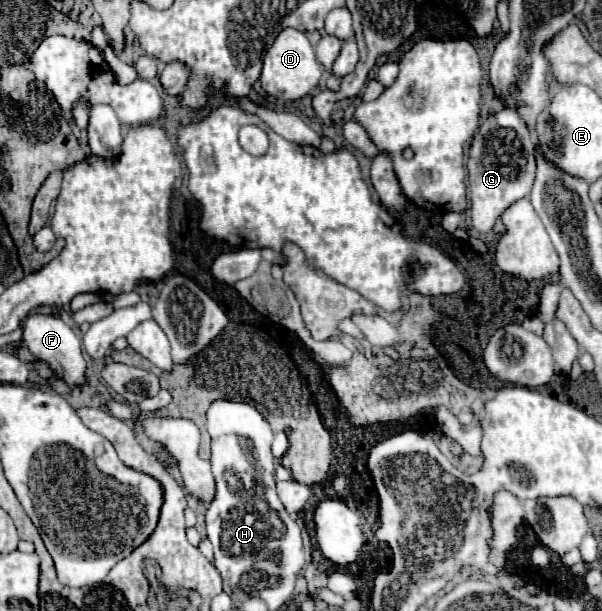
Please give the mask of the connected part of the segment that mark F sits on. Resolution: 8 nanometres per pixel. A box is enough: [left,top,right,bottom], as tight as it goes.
[23,315,87,387]

